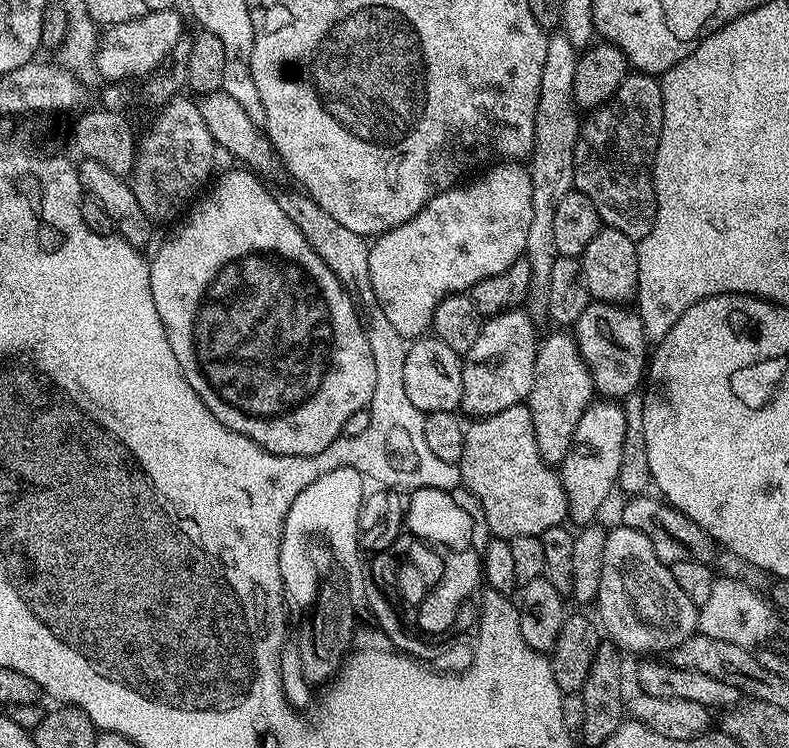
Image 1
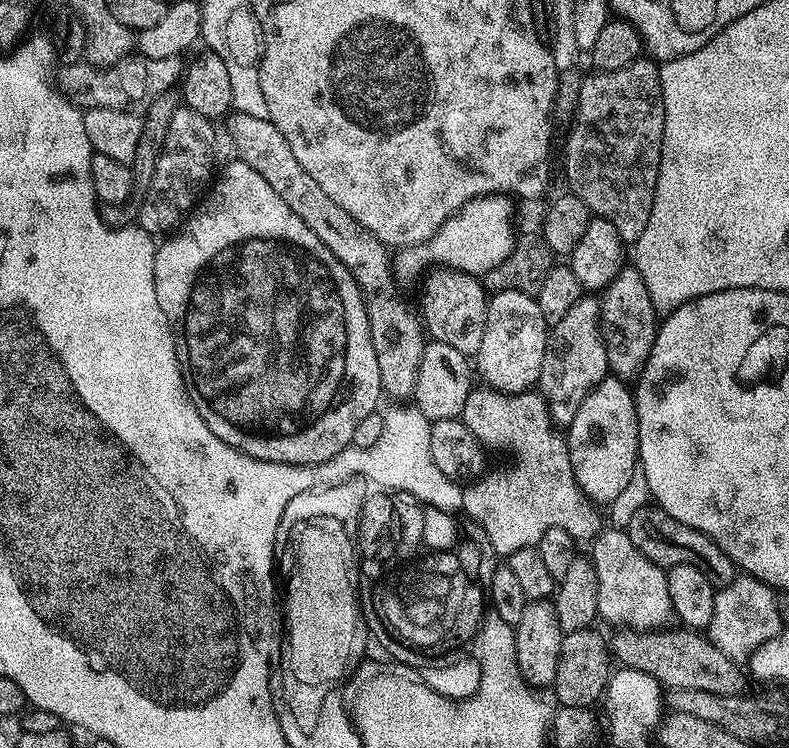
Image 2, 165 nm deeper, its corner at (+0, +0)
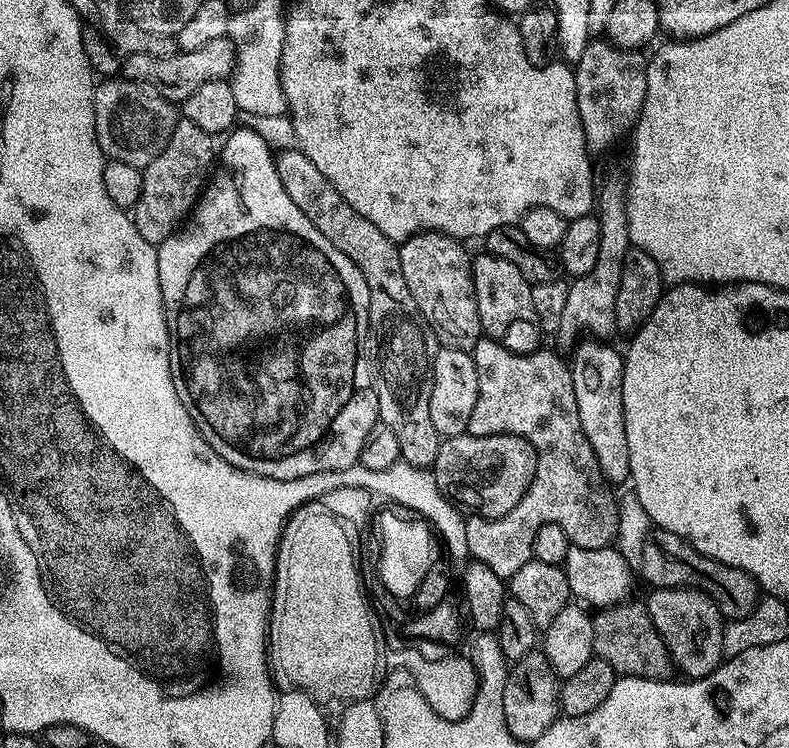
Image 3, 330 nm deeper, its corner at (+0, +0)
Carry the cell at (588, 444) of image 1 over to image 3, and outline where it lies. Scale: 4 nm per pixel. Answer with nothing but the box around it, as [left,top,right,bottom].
[570,342,630,486]

